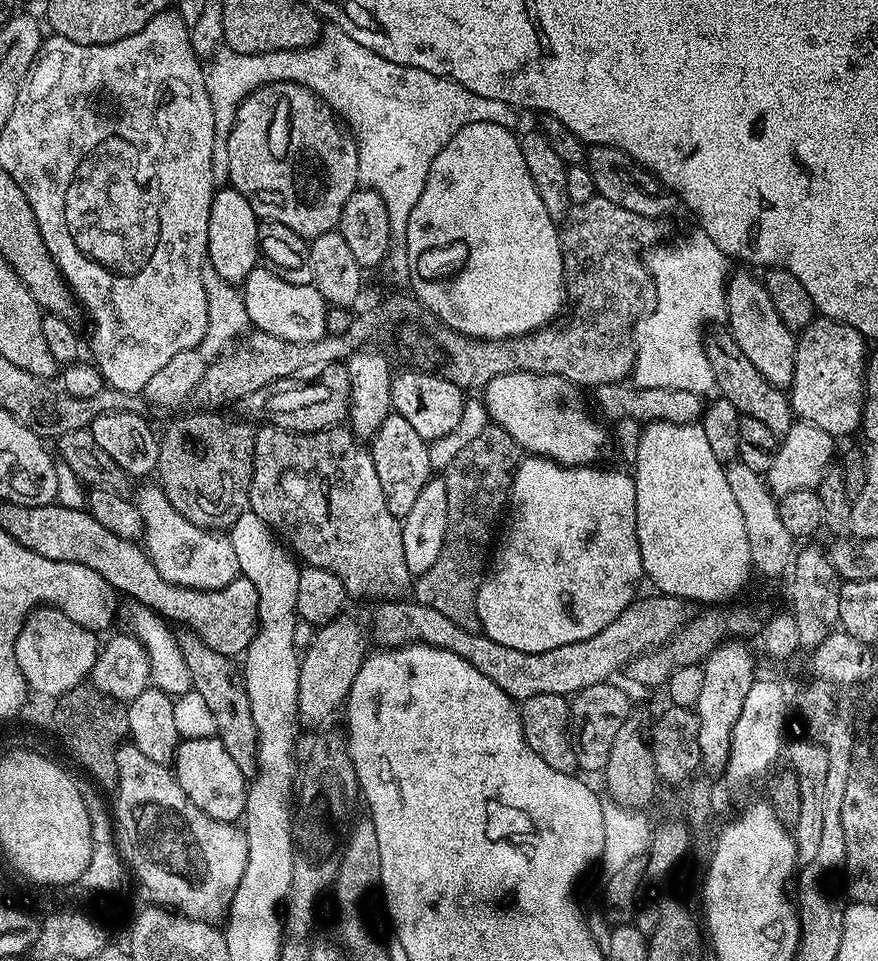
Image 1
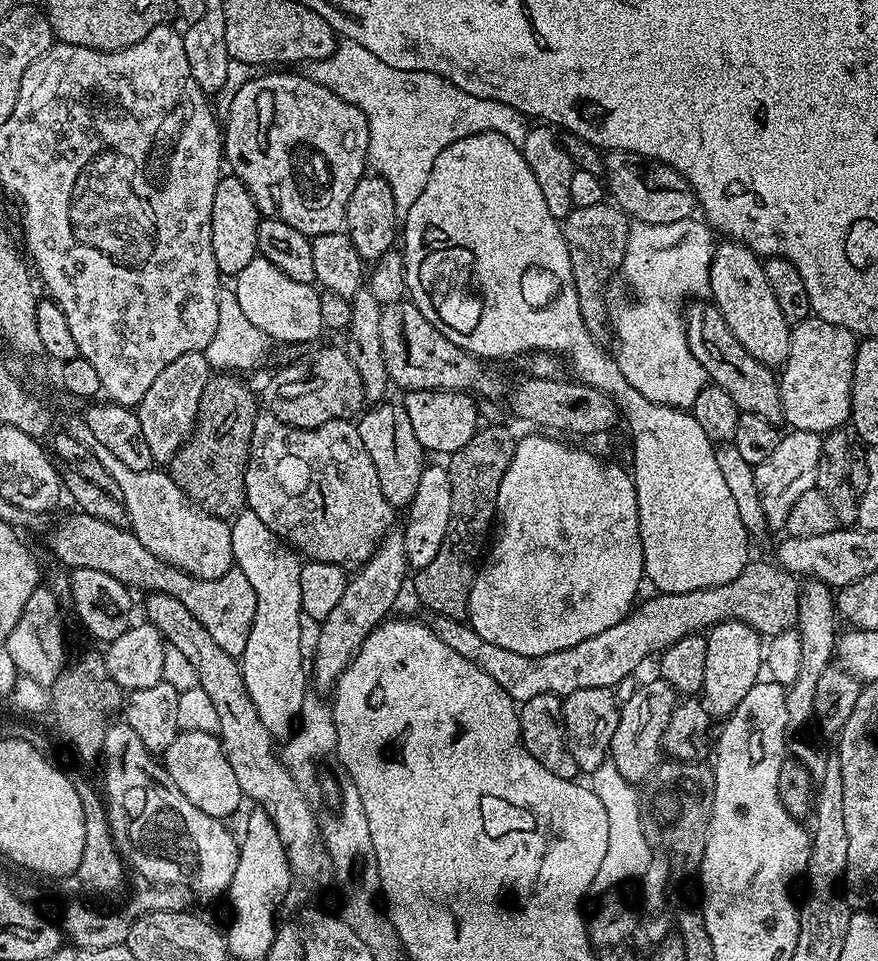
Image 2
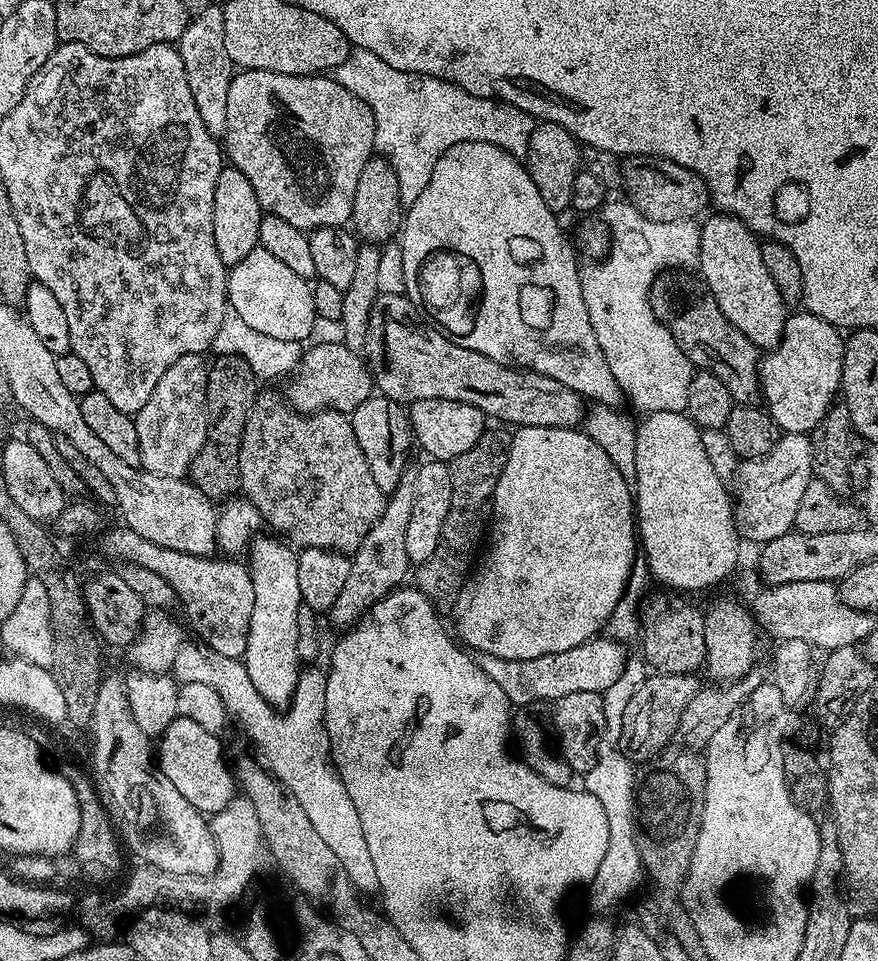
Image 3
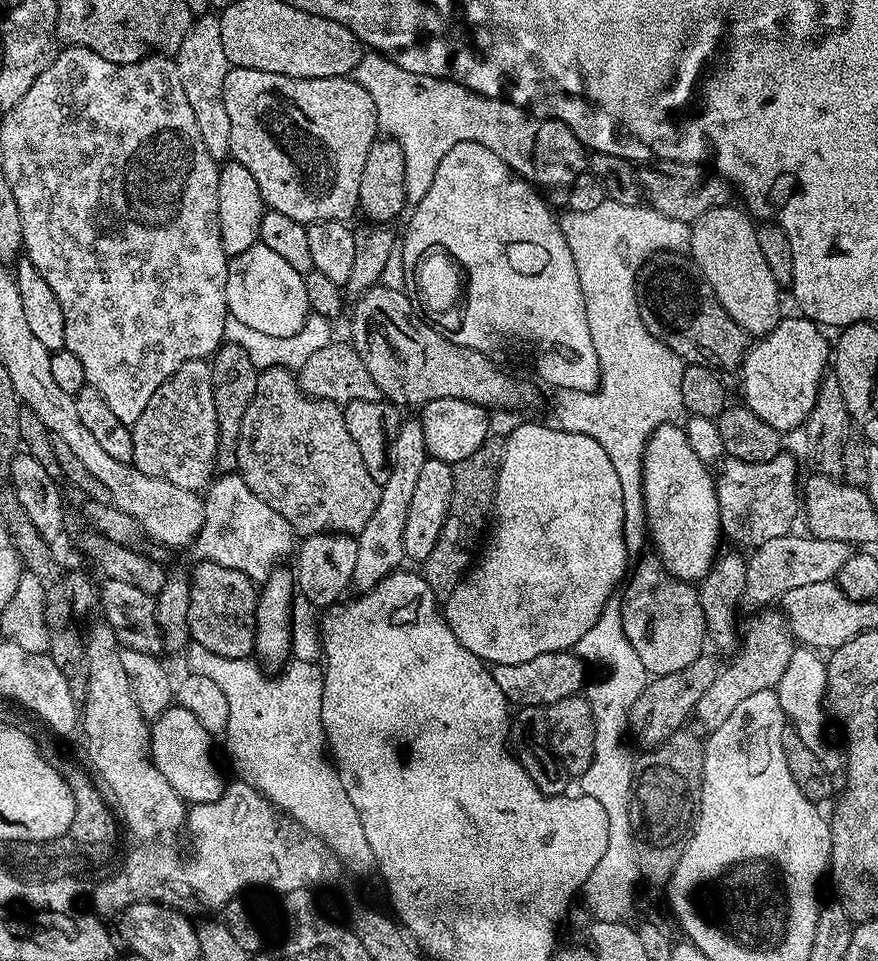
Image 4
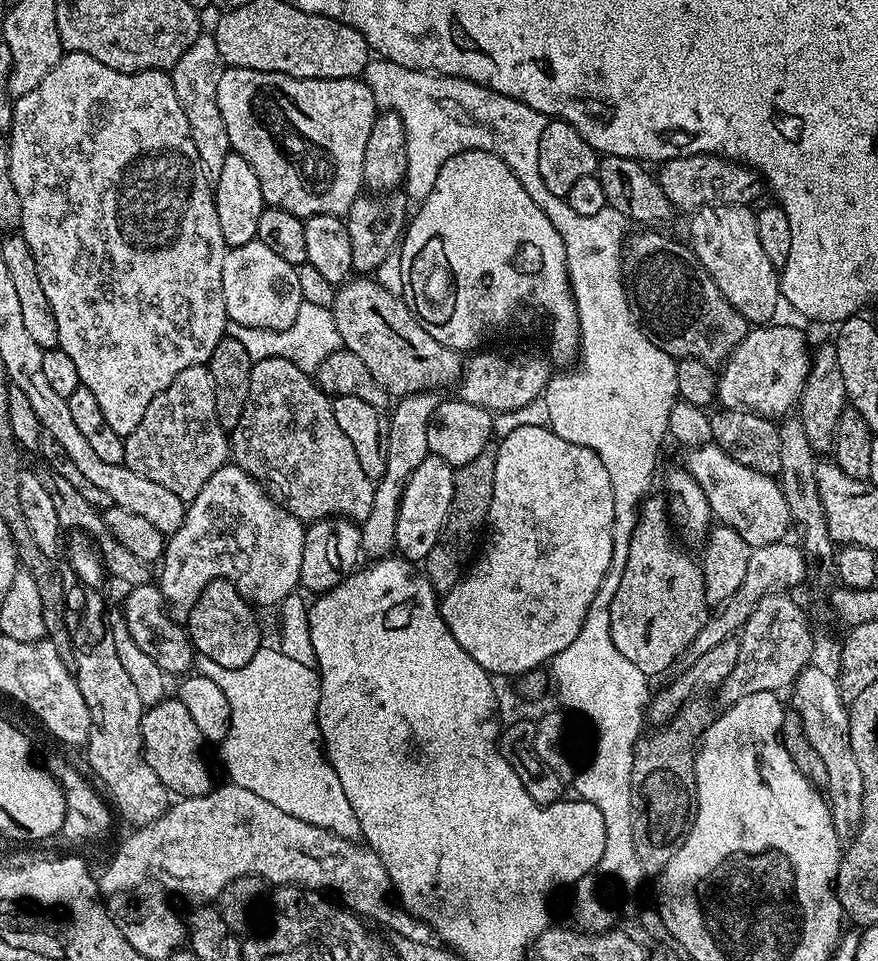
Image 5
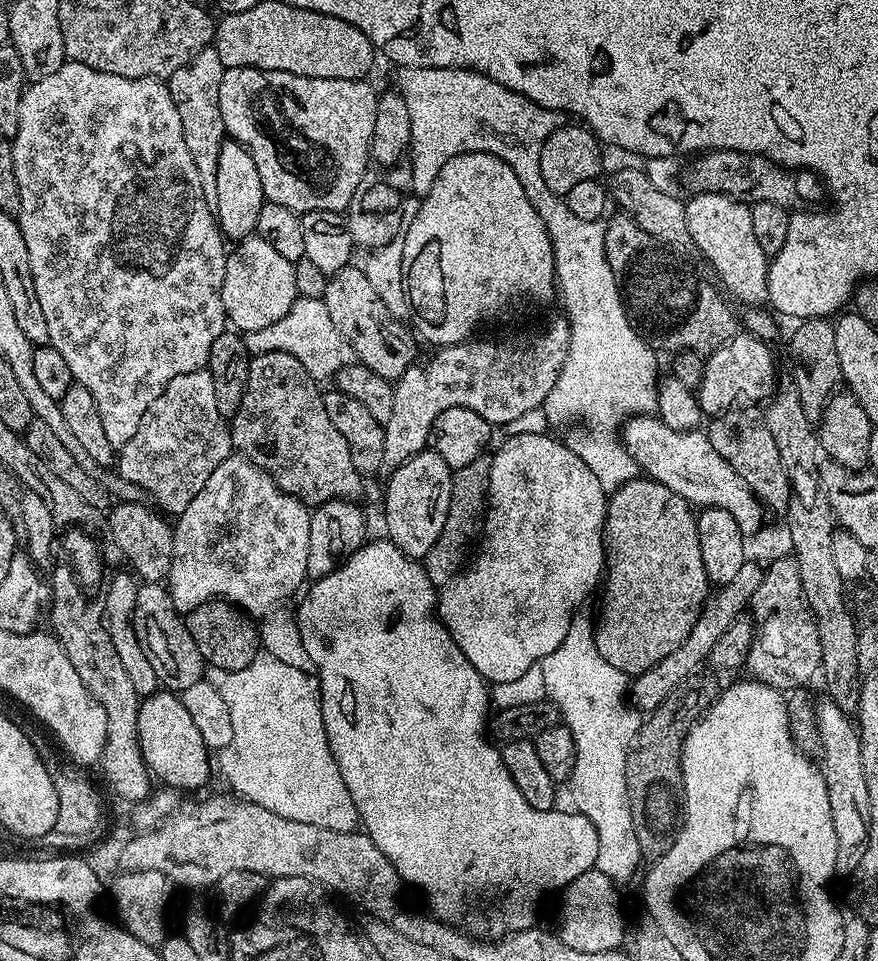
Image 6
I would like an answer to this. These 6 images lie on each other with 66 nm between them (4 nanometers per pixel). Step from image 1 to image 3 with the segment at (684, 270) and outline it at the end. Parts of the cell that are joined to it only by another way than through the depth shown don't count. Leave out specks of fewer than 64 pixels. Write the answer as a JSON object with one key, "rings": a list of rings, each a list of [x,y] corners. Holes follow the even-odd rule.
{"rings":[[[609,199],[602,209],[602,219],[612,233],[612,247],[608,249],[607,256],[597,259],[595,262],[585,263],[580,269],[580,285],[582,286],[582,298],[586,298],[586,306],[590,314],[590,322],[594,326],[594,334],[598,334],[598,346],[602,346],[602,354],[606,354],[606,362],[610,366],[610,374],[618,382],[621,393],[625,397],[632,399],[634,407],[640,411],[640,414],[650,412],[684,412],[687,406],[687,395],[689,393],[691,380],[694,375],[694,366],[686,358],[686,354],[678,346],[678,342],[672,337],[672,332],[664,324],[657,320],[653,314],[652,308],[648,305],[648,292],[652,289],[654,277],[669,270],[688,270],[693,267],[694,258],[700,254],[700,224],[695,219],[683,220],[682,222],[654,222],[650,218],[642,215],[627,199],[621,200]]]}

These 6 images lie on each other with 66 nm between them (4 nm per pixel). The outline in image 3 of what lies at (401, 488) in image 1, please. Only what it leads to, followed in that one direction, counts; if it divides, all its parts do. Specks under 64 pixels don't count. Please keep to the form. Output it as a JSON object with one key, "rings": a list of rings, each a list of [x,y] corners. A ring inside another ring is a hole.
{"rings":[[[373,394],[350,415],[354,426],[354,438],[358,438],[362,454],[366,454],[366,462],[370,466],[370,474],[374,474],[374,482],[378,482],[378,490],[391,494],[409,467],[408,451],[414,448],[412,425],[408,423],[405,405],[391,400],[389,396]]]}

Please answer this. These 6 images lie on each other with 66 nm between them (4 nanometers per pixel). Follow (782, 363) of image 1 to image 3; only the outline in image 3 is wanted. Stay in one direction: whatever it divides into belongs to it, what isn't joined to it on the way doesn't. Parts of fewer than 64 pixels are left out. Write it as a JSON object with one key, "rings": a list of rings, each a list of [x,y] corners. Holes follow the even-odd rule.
{"rings":[[[715,215],[700,224],[699,275],[714,294],[718,310],[754,342],[757,350],[776,348],[784,333],[786,305],[774,278],[770,278],[770,270],[762,263],[761,241],[738,217]]]}

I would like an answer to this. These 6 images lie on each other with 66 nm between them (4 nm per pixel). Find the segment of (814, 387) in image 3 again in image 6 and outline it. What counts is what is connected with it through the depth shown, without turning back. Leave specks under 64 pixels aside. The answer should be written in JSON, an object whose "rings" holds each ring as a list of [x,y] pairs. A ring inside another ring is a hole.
{"rings":[[[738,334],[730,338],[718,350],[708,353],[704,361],[704,373],[698,387],[698,399],[700,409],[704,411],[705,417],[721,416],[729,408],[737,406],[756,406],[756,403],[767,401],[777,391],[776,384],[776,356],[772,353],[773,345],[766,340],[760,340],[751,334]]]}

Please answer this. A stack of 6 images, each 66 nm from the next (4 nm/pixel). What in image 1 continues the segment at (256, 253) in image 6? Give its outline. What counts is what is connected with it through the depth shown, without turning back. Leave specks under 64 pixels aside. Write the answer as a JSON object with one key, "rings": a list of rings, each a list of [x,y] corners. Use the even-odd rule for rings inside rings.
{"rings":[[[257,266],[242,285],[244,305],[253,329],[286,338],[290,342],[314,342],[326,335],[329,305],[311,284],[282,282],[269,268]]]}

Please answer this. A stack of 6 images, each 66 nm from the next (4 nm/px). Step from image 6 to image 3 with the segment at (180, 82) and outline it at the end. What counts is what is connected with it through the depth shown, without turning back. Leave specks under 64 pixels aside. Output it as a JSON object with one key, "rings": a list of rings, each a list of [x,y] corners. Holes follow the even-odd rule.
{"rings":[[[209,3],[202,14],[191,17],[186,30],[178,41],[182,66],[186,66],[186,82],[190,82],[190,94],[194,97],[194,106],[198,106],[198,114],[202,114],[202,122],[206,122],[206,130],[214,137],[223,137],[226,130],[226,94],[230,94],[230,82],[234,75],[234,65],[230,54],[226,54],[226,22],[224,10],[219,3]]]}

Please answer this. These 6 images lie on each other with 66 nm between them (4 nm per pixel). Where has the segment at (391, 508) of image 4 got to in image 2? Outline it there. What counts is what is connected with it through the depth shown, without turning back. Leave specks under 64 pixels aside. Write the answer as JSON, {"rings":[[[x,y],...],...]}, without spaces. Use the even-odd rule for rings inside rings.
{"rings":[[[390,530],[380,539],[380,545],[371,558],[351,573],[342,598],[334,605],[334,610],[330,610],[330,614],[326,614],[326,618],[320,621],[318,650],[310,660],[310,676],[315,687],[317,684],[320,688],[331,689],[335,685],[336,679],[346,670],[353,656],[360,653],[362,642],[366,642],[376,625],[384,623],[391,613],[388,611],[395,606],[408,575],[410,576],[410,569],[404,533]]]}

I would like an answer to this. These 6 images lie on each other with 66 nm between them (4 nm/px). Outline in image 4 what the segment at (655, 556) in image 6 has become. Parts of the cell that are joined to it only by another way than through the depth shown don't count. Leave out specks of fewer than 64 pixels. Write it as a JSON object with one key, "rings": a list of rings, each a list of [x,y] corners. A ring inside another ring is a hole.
{"rings":[[[655,563],[637,566],[632,581],[631,576],[627,581],[629,596],[622,600],[620,610],[625,637],[652,678],[674,674],[705,655],[708,630],[699,591],[689,581],[673,576],[663,563]]]}

